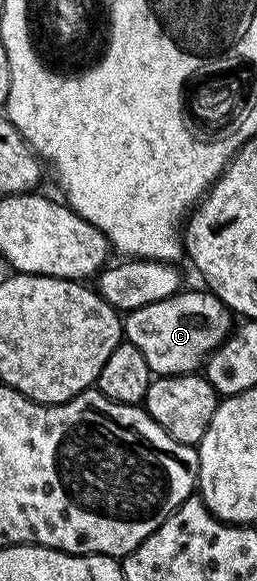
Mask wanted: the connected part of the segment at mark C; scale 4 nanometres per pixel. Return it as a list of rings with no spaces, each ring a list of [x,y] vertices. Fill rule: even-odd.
[[[181,289],[177,295],[154,301],[154,305],[142,305],[142,309],[134,309],[123,316],[123,338],[146,357],[146,365],[150,365],[153,376],[193,374],[233,330],[233,312],[211,291],[199,290]]]

